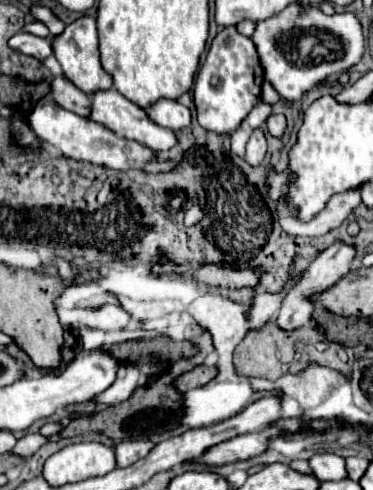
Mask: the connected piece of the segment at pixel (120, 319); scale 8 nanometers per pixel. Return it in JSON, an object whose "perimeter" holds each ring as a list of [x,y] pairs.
{"perimeter":[[[103,304],[99,308],[73,308],[61,314],[61,324],[79,324],[97,330],[121,330],[129,322],[129,314],[121,306]]]}

